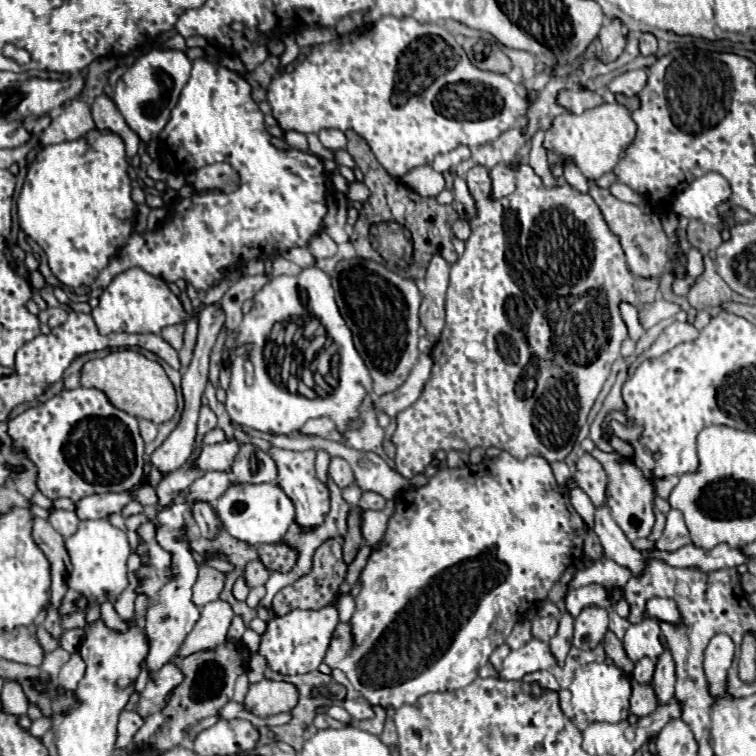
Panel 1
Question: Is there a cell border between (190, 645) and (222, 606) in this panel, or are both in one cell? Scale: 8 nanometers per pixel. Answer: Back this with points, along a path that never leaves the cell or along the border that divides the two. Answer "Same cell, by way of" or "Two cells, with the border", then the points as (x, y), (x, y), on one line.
Same cell, by way of (201, 640)

